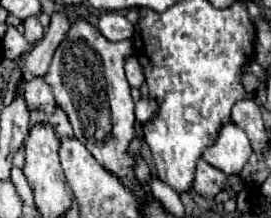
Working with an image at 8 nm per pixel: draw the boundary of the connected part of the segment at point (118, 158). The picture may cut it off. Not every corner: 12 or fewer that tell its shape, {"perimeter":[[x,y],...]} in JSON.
{"perimeter":[[71,22],[45,82],[75,138],[143,200],[133,100],[109,42]]}

